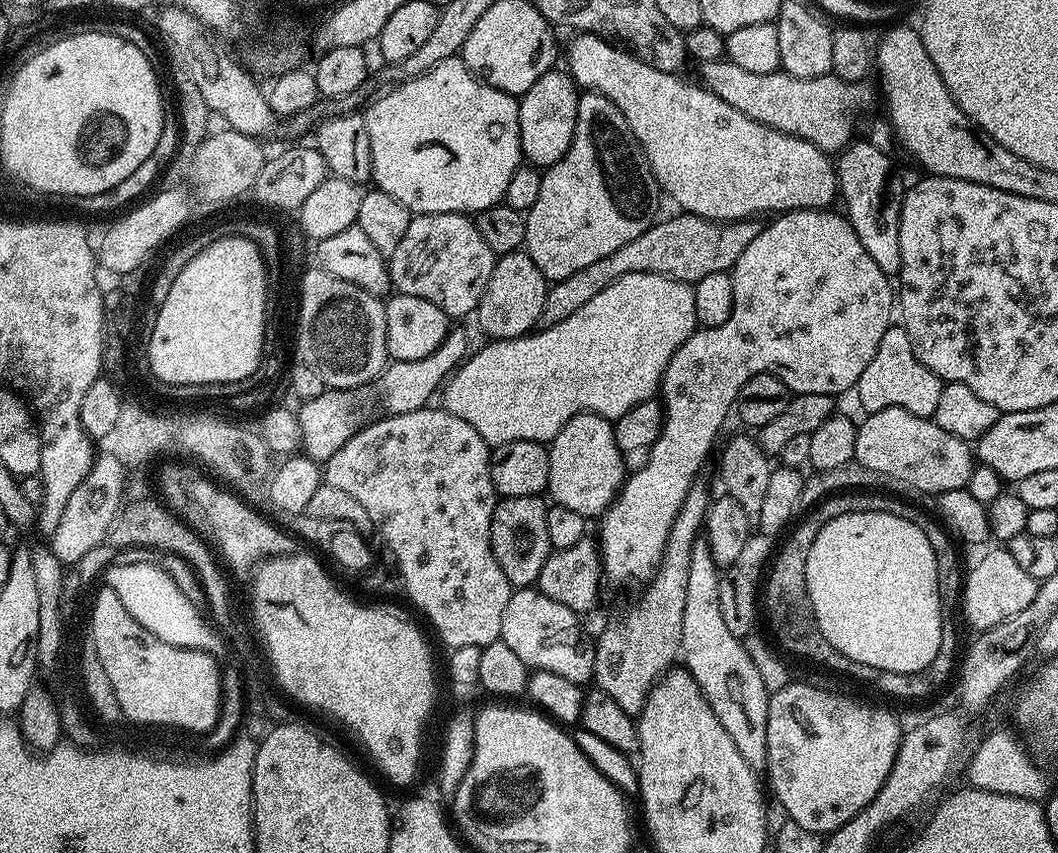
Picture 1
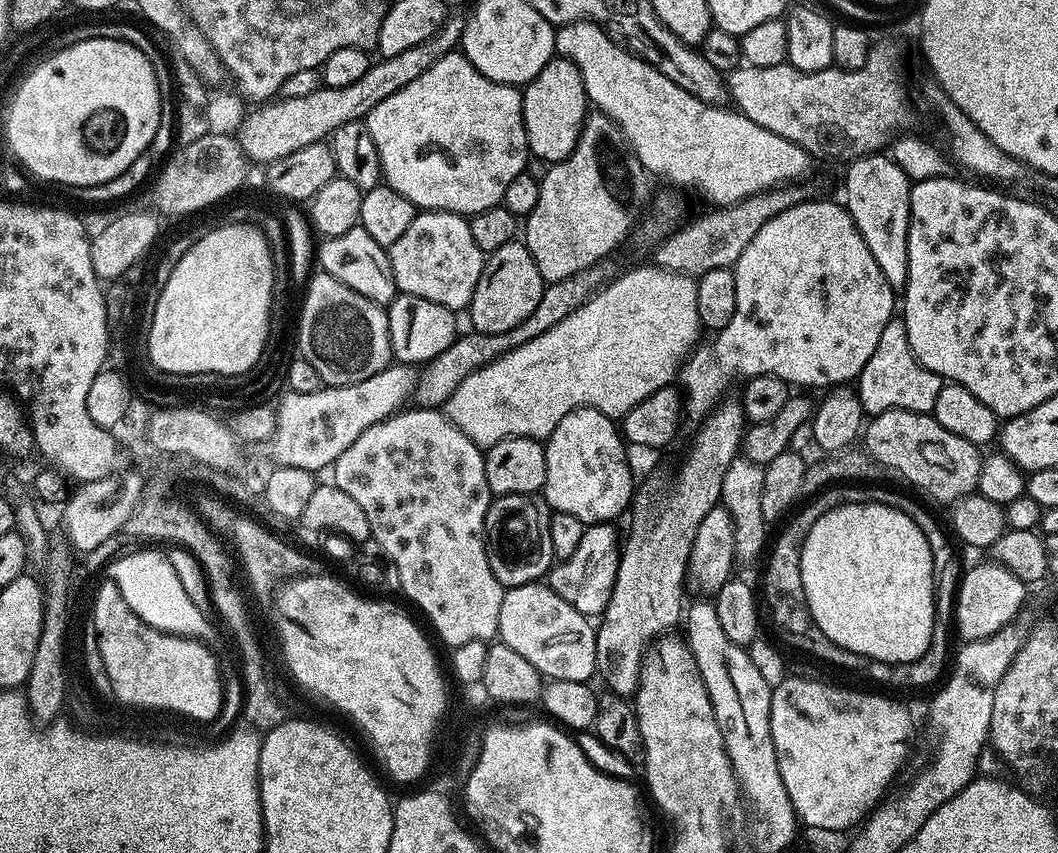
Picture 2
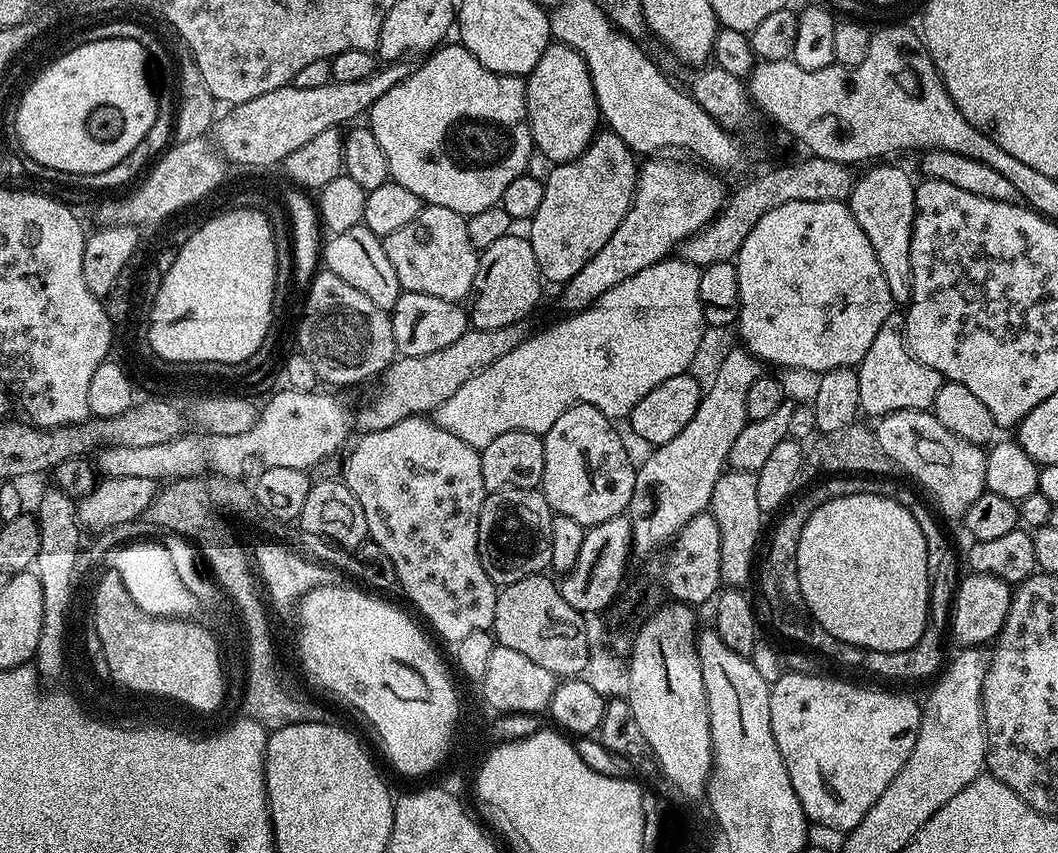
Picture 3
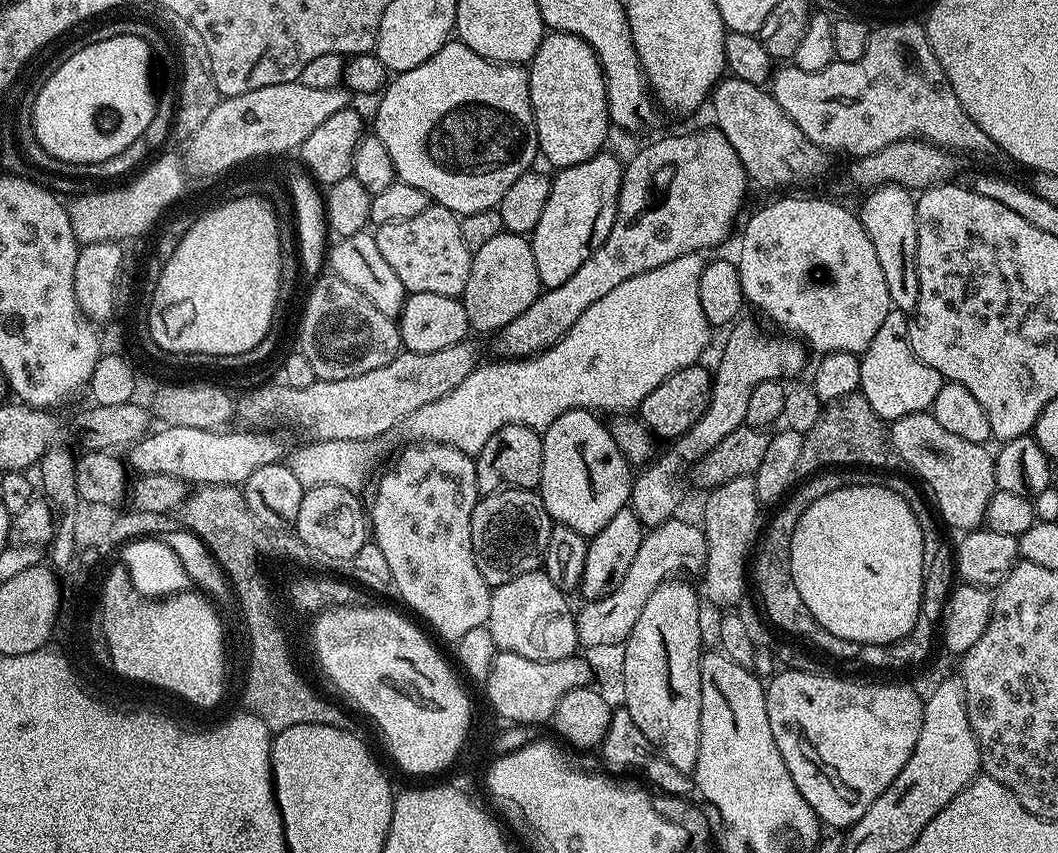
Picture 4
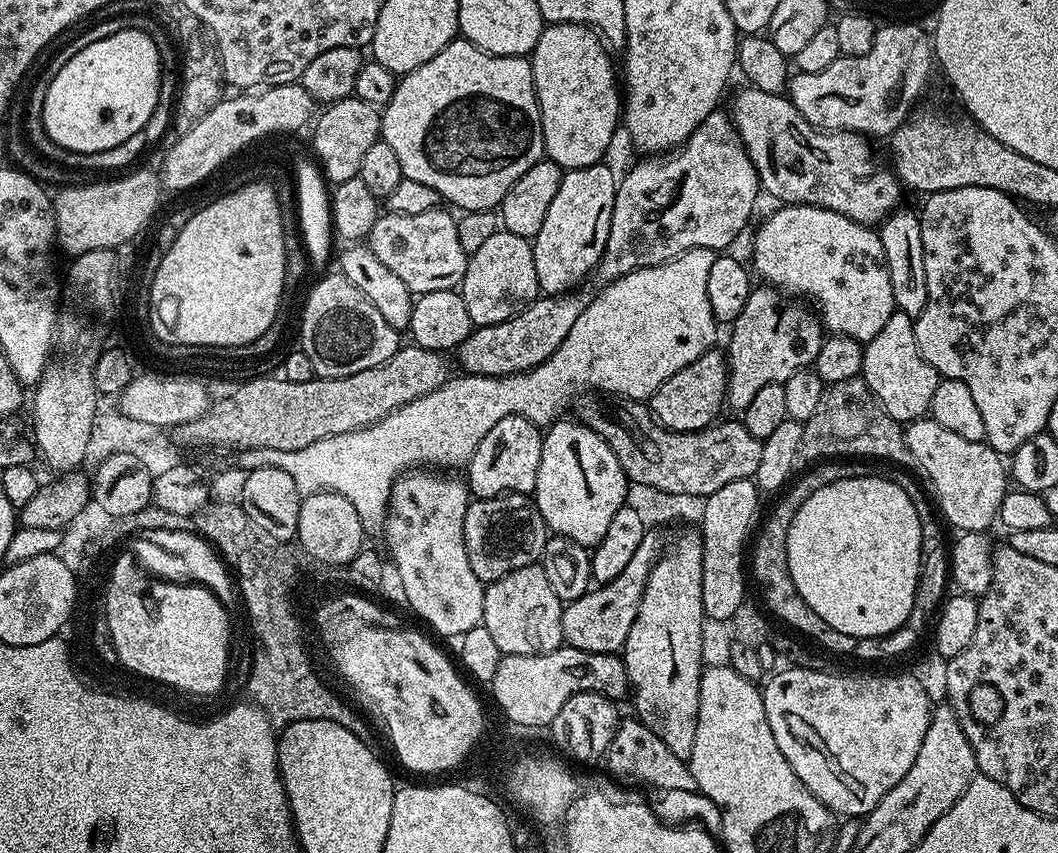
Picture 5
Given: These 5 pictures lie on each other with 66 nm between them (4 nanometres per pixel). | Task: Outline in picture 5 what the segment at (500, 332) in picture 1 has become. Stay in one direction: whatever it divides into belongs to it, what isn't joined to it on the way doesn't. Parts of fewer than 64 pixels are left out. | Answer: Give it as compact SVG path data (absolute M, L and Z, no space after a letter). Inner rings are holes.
M503 230L490 234L488 241L479 250L470 253L466 274L458 291L466 302L466 310L475 327L494 326L514 318L541 295L531 243L518 238L518 234Z

